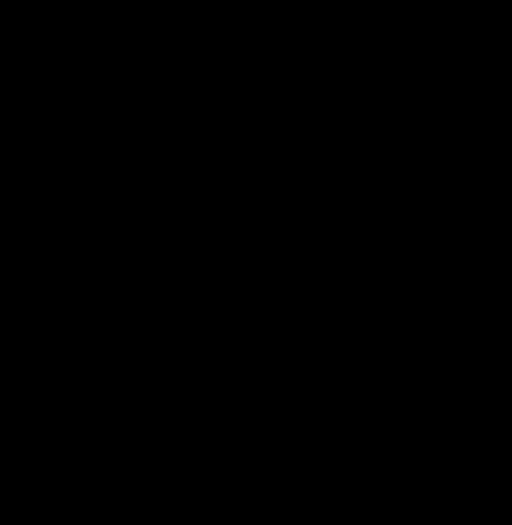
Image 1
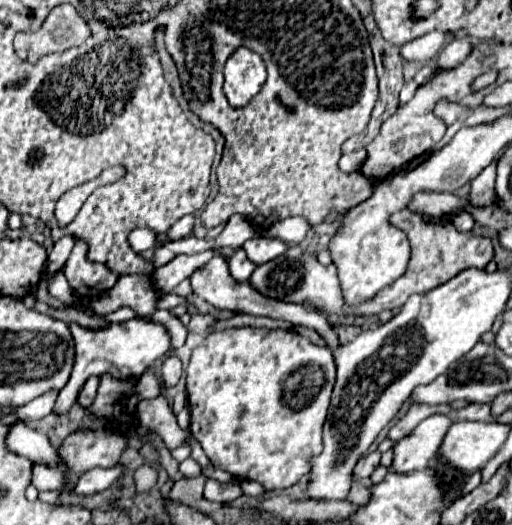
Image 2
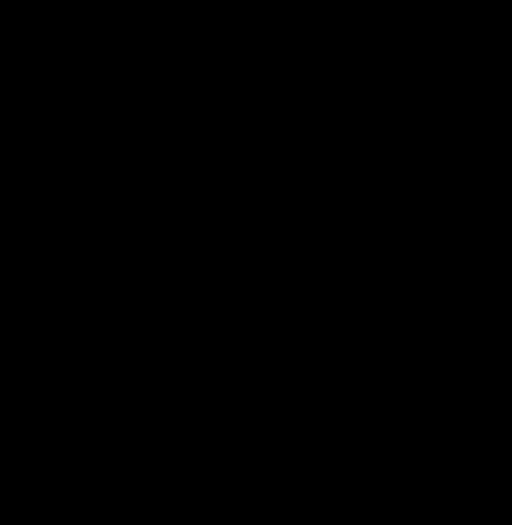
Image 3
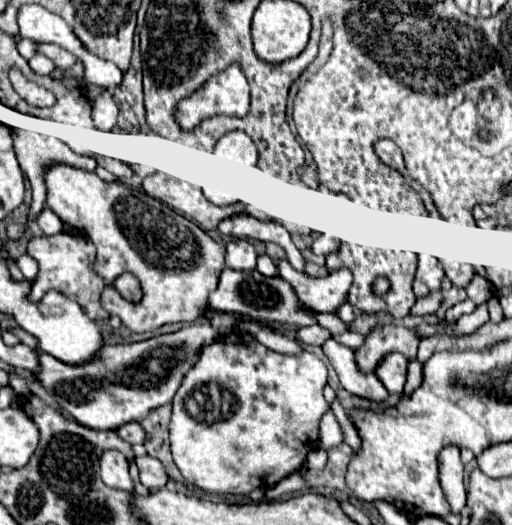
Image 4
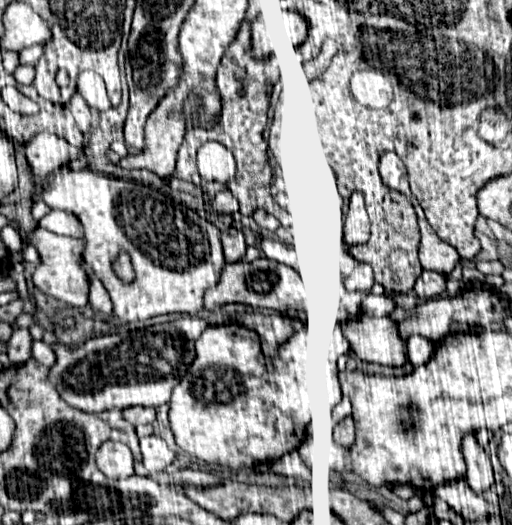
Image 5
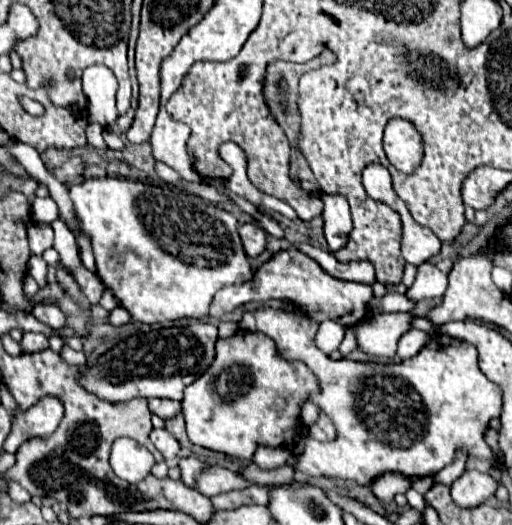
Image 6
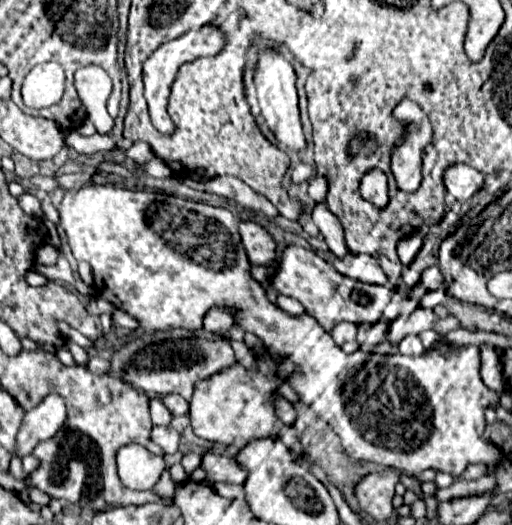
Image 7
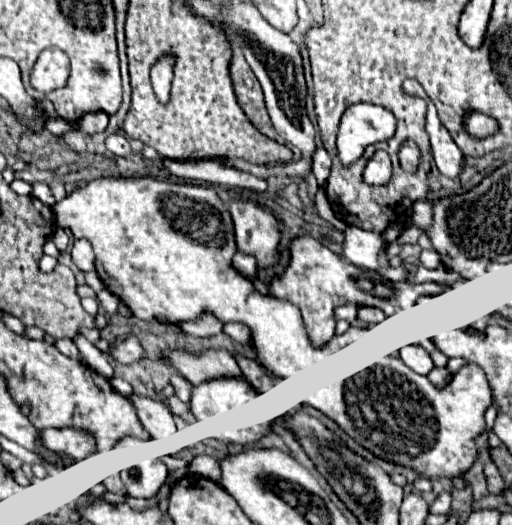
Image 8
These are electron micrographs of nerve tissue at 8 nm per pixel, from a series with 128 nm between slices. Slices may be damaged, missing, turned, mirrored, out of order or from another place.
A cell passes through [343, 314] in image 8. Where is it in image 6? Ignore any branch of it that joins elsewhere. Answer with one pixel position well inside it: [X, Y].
[330, 335]

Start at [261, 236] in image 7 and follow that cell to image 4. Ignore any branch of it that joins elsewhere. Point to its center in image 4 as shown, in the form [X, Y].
[241, 255]

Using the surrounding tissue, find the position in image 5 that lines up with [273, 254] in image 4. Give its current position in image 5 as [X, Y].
[259, 242]

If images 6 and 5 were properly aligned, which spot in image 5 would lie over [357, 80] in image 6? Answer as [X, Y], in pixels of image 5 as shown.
[371, 78]

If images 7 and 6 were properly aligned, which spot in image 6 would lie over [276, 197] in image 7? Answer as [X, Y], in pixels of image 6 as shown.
[282, 193]

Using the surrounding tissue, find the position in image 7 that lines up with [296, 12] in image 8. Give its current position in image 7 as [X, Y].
[302, 21]

